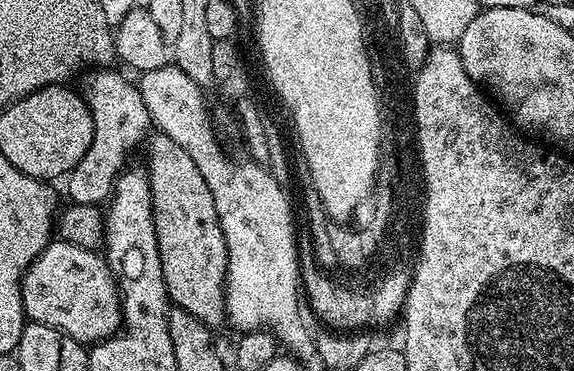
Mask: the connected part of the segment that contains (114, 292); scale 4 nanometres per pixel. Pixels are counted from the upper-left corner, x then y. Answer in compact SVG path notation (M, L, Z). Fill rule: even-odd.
M60 238L48 244L21 275L21 301L26 321L51 326L86 346L92 346L112 336L119 328L119 293L104 255L83 250L83 246L71 246Z

